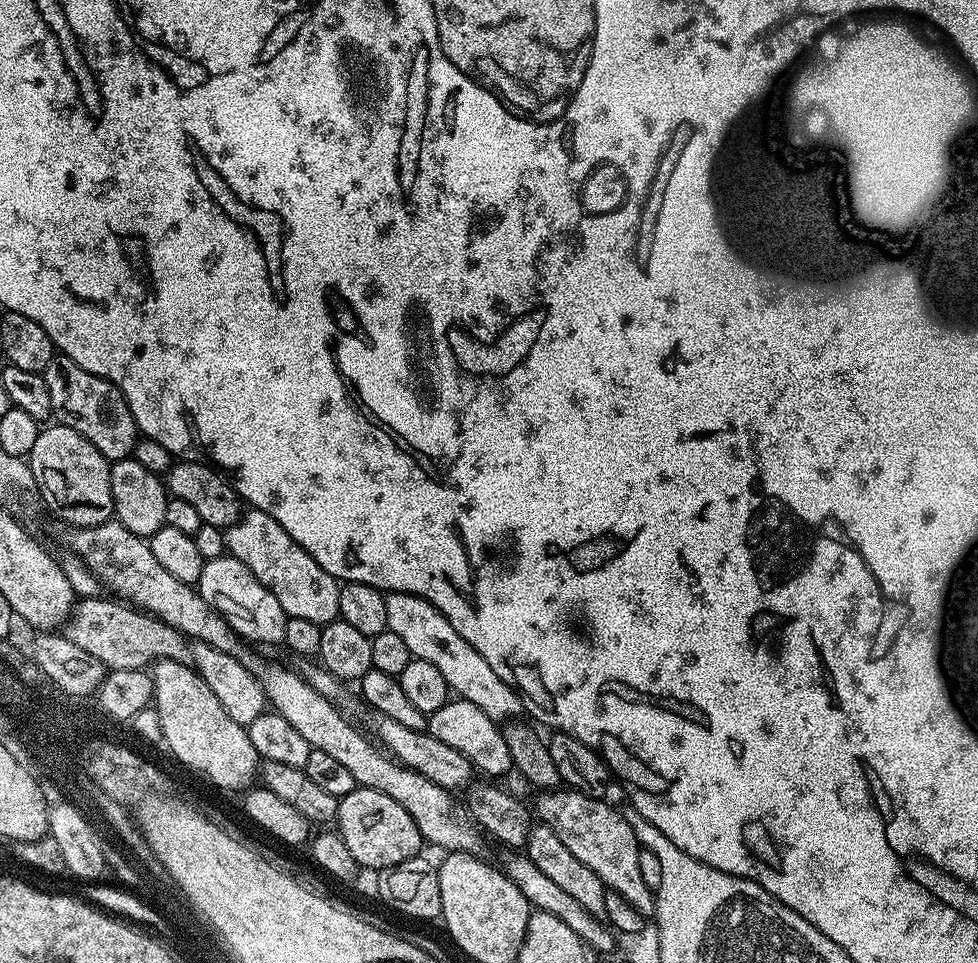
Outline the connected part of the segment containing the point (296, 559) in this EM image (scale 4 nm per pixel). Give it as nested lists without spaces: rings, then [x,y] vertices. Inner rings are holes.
[[[249,507],[230,527],[224,529],[224,546],[227,555],[238,558],[242,566],[247,566],[250,574],[278,598],[282,610],[287,616],[306,618],[306,622],[314,622],[321,626],[339,617],[338,594],[340,584],[270,514]]]

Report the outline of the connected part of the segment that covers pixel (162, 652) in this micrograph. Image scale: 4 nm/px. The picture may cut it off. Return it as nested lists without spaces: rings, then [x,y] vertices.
[[[100,596],[77,599],[66,621],[66,635],[76,648],[94,654],[105,669],[144,670],[157,660],[173,660],[179,664],[191,661],[192,649],[184,633],[119,599],[104,599]]]

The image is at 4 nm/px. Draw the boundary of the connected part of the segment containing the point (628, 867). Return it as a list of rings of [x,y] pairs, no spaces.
[[[544,790],[537,796],[540,797],[536,800],[536,808],[534,804],[534,812],[539,823],[550,826],[550,830],[562,838],[562,846],[566,846],[582,866],[590,866],[590,870],[602,878],[605,888],[622,894],[638,914],[645,918],[655,917],[656,897],[654,891],[646,886],[638,866],[640,843],[623,811],[619,807],[611,808],[607,799],[587,796],[575,790]]]

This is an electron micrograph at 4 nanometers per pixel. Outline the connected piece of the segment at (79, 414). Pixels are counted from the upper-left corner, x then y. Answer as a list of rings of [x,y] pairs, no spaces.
[[[63,354],[53,355],[42,375],[50,390],[50,406],[55,423],[70,426],[70,430],[78,430],[78,434],[89,440],[110,462],[131,457],[132,448],[138,439],[136,423],[126,398],[109,380],[82,370],[82,366]]]

